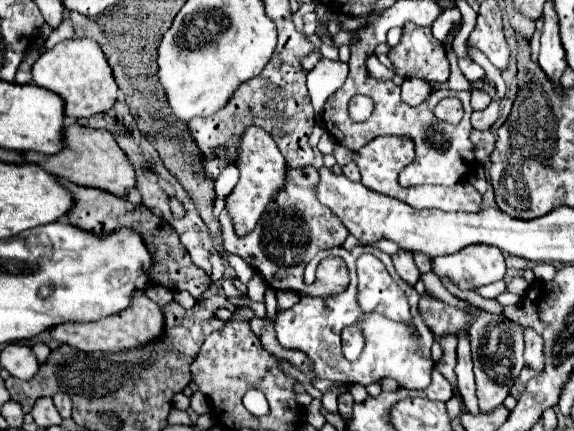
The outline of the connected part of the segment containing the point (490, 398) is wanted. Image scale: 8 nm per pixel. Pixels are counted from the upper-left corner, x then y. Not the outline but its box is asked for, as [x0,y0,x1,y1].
[421,272,523,412]

